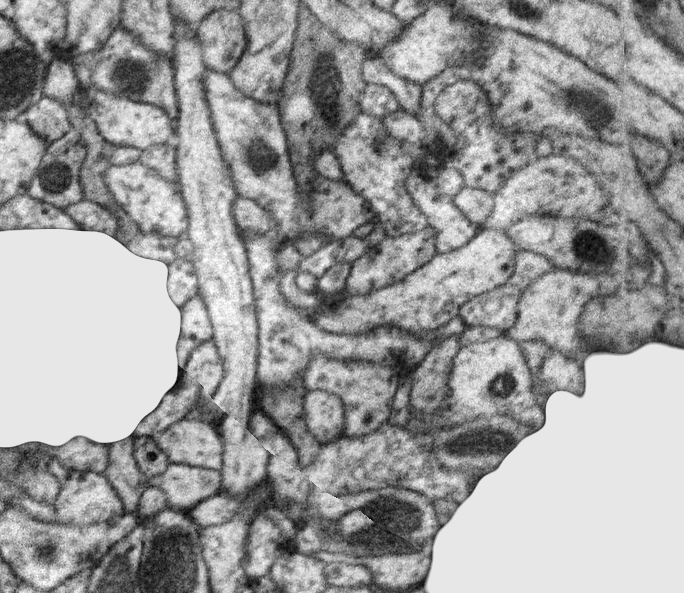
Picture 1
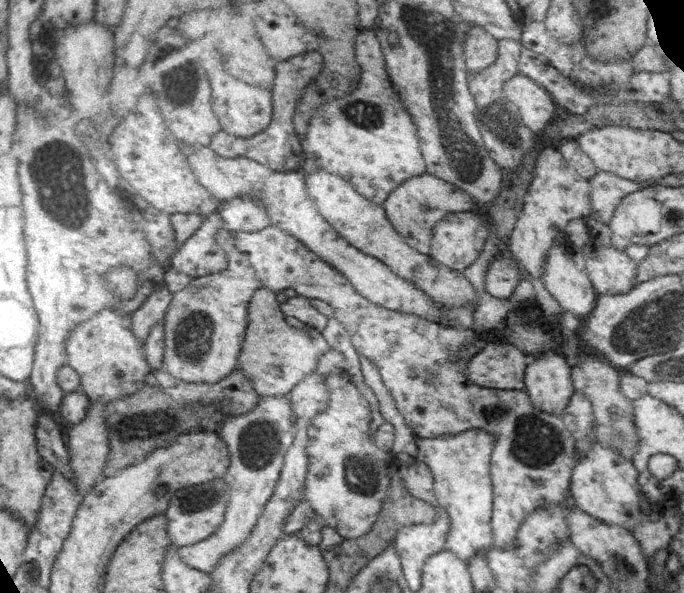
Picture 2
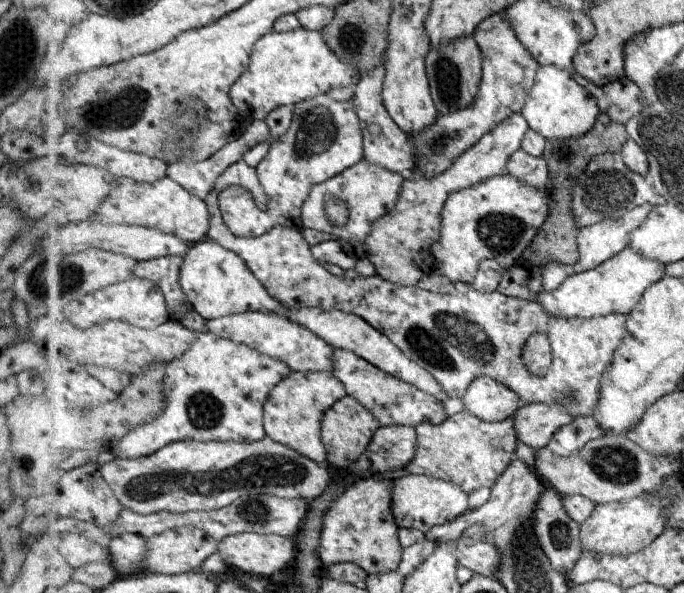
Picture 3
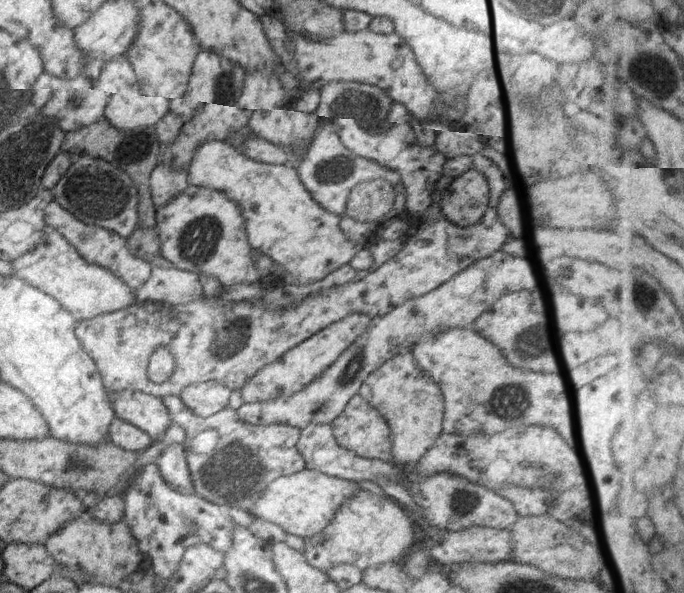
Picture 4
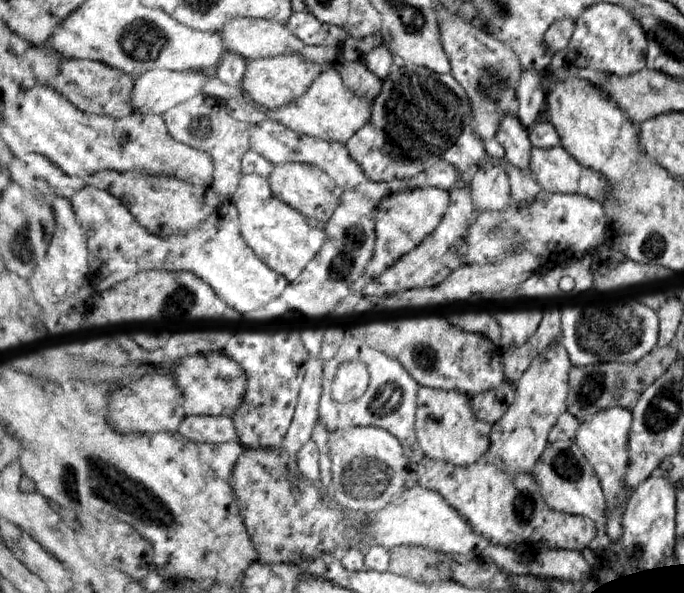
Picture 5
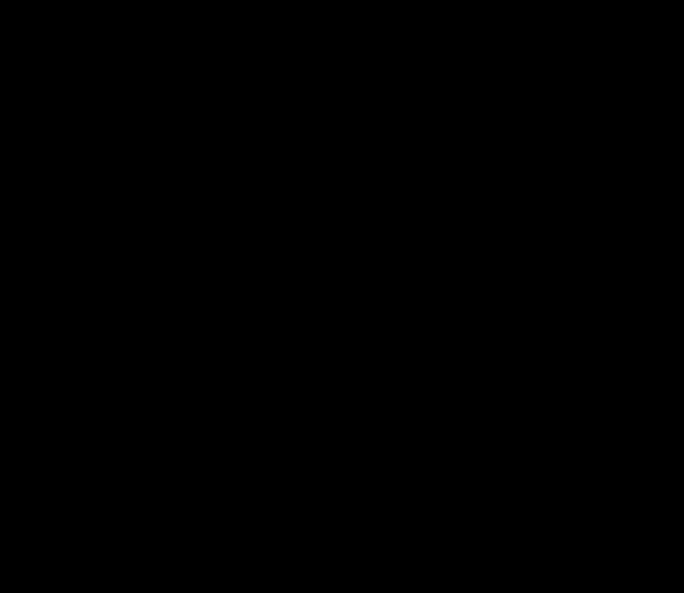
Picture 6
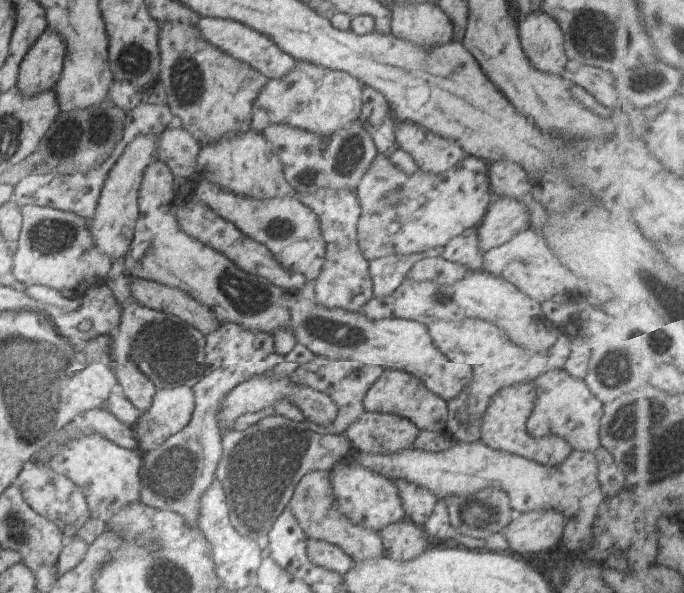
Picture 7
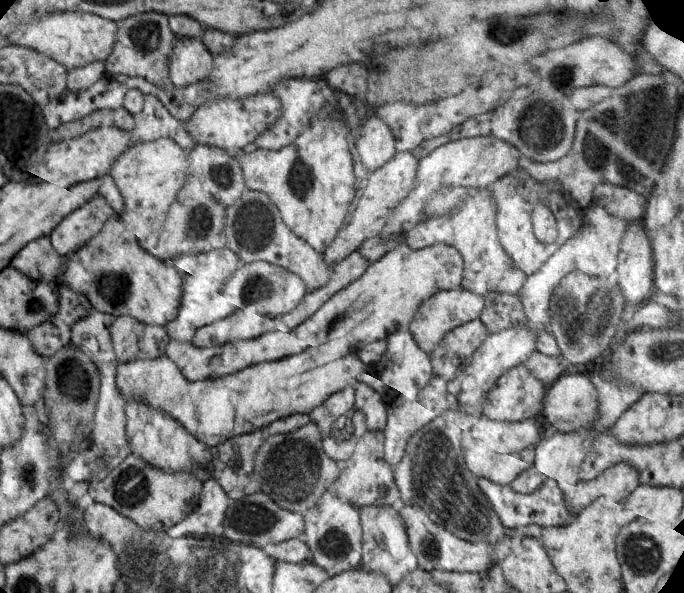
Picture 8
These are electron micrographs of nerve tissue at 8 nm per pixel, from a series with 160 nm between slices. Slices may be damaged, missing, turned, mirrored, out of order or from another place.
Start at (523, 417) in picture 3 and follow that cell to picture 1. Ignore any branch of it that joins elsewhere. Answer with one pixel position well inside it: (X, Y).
(190, 443)

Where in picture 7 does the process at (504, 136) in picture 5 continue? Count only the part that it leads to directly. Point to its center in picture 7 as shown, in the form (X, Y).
(133, 385)

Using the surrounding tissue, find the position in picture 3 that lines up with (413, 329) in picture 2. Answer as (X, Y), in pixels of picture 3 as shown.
(405, 341)

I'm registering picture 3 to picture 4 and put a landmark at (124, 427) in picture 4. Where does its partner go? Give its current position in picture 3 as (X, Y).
(575, 427)

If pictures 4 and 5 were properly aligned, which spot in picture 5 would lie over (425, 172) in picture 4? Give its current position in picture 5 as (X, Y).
(305, 413)

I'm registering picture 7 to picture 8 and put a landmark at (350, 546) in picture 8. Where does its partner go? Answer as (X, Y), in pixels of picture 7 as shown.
(159, 443)

